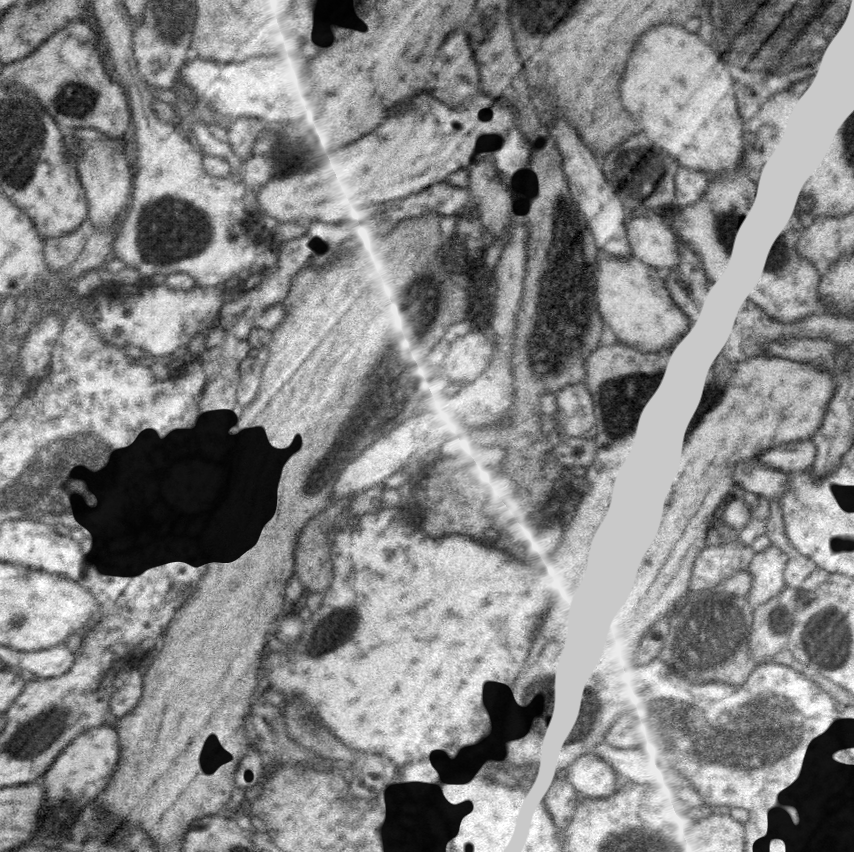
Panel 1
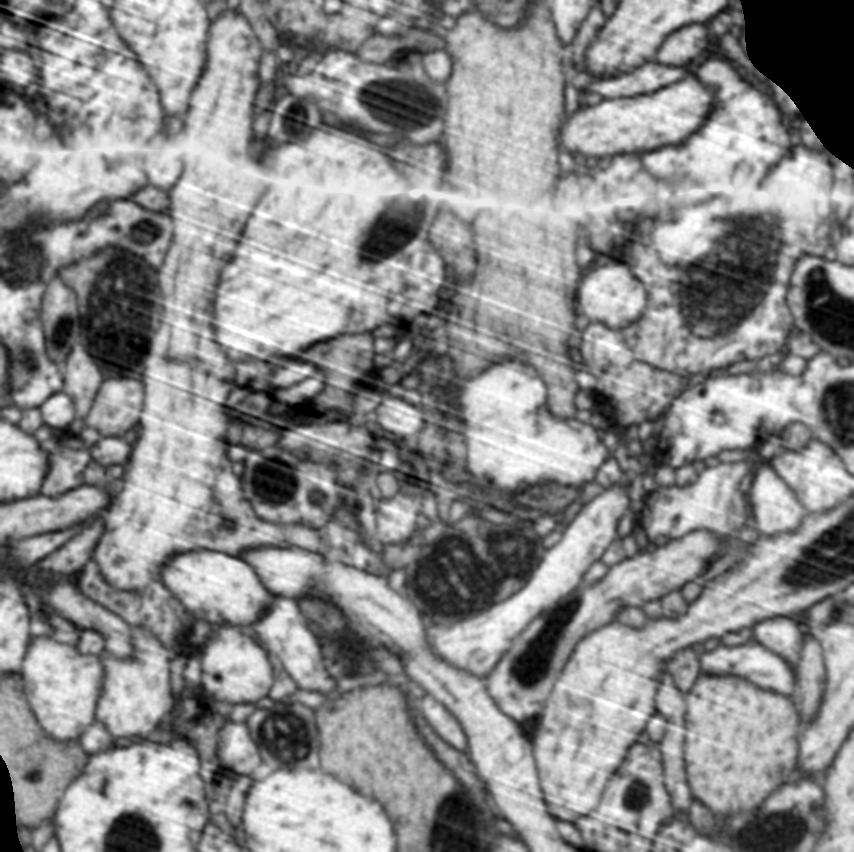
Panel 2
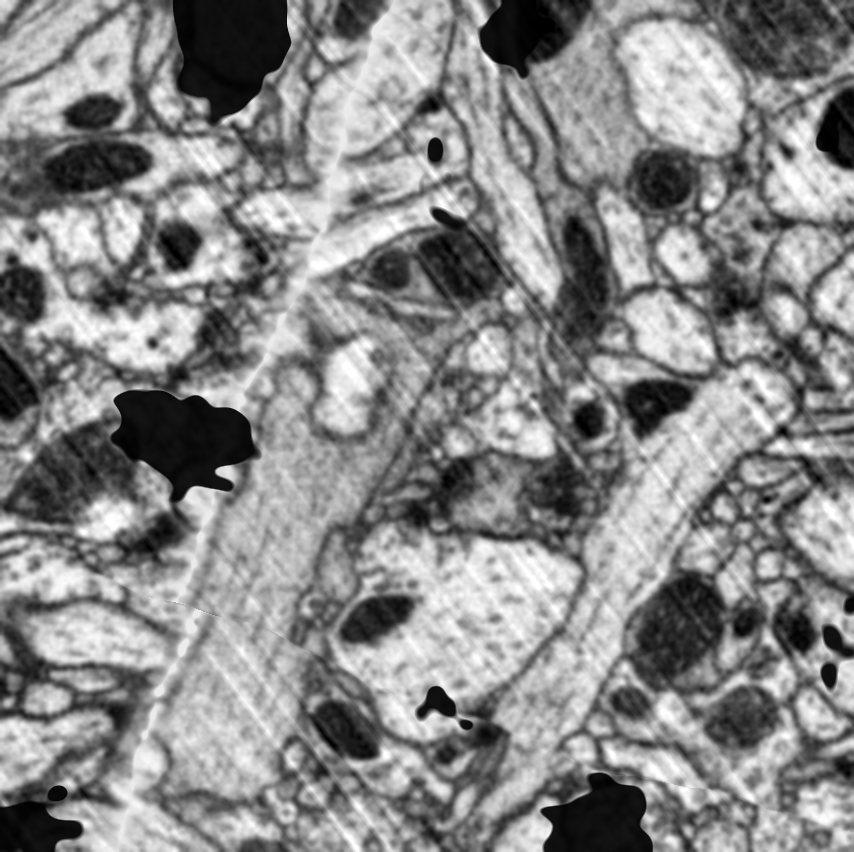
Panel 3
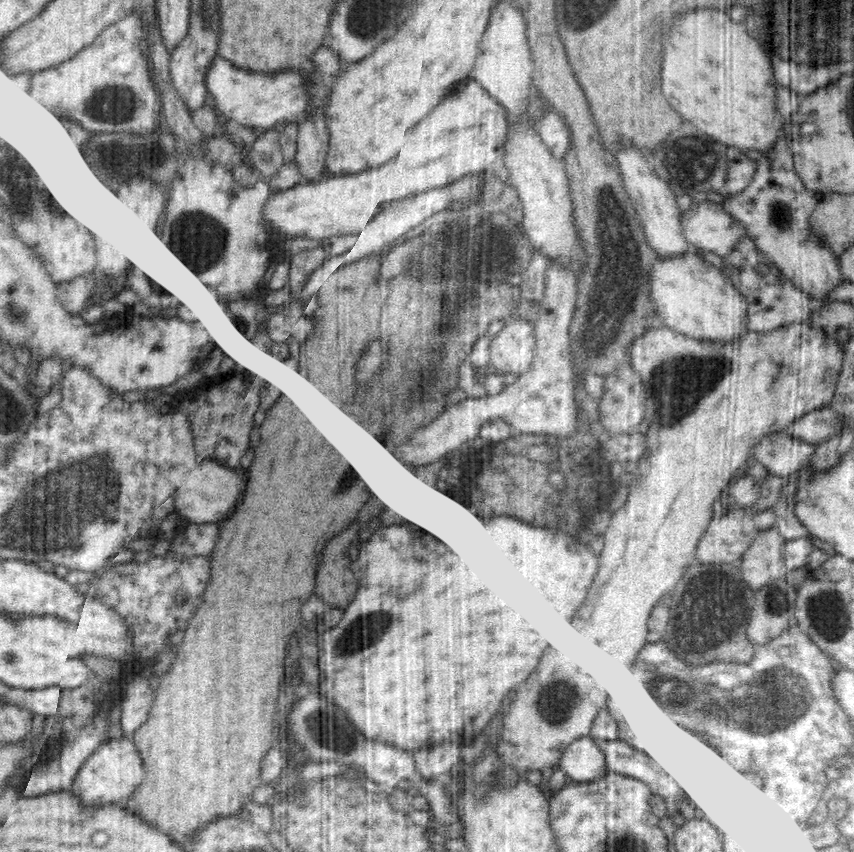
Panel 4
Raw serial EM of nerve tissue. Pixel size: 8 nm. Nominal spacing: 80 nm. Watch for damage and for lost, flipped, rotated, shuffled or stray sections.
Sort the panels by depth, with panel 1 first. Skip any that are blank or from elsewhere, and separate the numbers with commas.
1, 4, 3, 2

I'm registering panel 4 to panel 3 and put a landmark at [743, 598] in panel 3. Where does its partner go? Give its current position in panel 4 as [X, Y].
[769, 586]

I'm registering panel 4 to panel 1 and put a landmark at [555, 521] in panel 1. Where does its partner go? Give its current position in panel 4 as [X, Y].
[604, 515]

